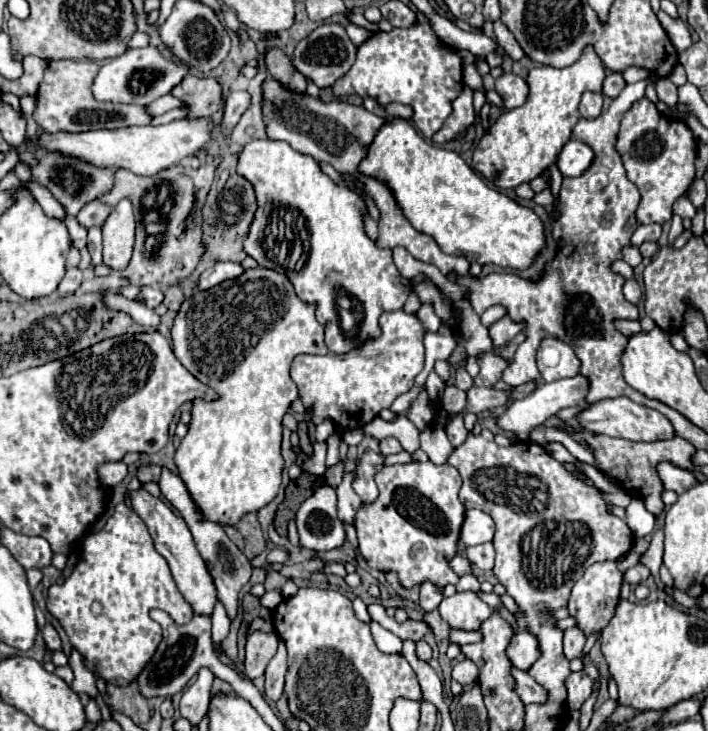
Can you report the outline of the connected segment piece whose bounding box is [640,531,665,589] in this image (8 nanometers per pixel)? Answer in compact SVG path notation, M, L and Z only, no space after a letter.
M655 531L652 537L652 545L650 551L646 551L641 555L640 562L647 566L651 572L651 575L655 579L657 586L660 589L664 588L664 584L660 580L659 570L662 564L664 550L664 532Z

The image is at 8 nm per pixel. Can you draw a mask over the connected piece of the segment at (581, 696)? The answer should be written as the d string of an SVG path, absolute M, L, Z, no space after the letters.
M577 671L571 673L565 681L569 697L567 697L567 707L569 709L579 709L583 705L583 701L591 695L593 691L593 681L585 671Z

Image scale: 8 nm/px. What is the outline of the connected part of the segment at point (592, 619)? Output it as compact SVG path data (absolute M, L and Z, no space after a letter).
M601 561L591 565L585 575L575 583L573 591L571 591L571 599L569 599L569 613L577 619L577 627L589 635L593 631L603 631L603 627L609 623L609 619L613 617L613 611L617 607L619 601L619 587L621 587L621 571L617 569L617 565L613 561Z

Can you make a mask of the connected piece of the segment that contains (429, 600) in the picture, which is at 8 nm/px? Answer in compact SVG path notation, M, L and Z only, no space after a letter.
M423 581L423 585L421 585L421 601L419 601L419 605L421 605L425 611L433 611L433 609L439 607L441 599L443 599L443 591L441 591L441 587L439 587L437 583L433 583L433 581Z

